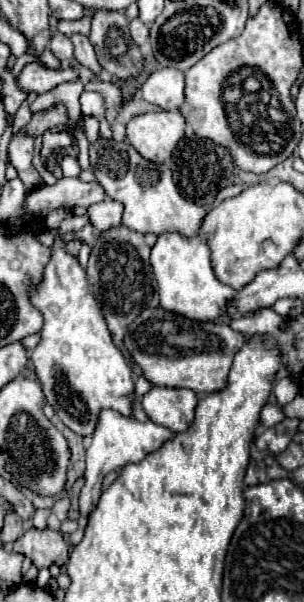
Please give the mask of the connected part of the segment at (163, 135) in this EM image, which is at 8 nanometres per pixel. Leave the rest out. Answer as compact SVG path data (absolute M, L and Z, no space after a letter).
M153 112L135 116L127 124L127 140L145 160L163 164L171 158L185 134L185 118L179 112Z

